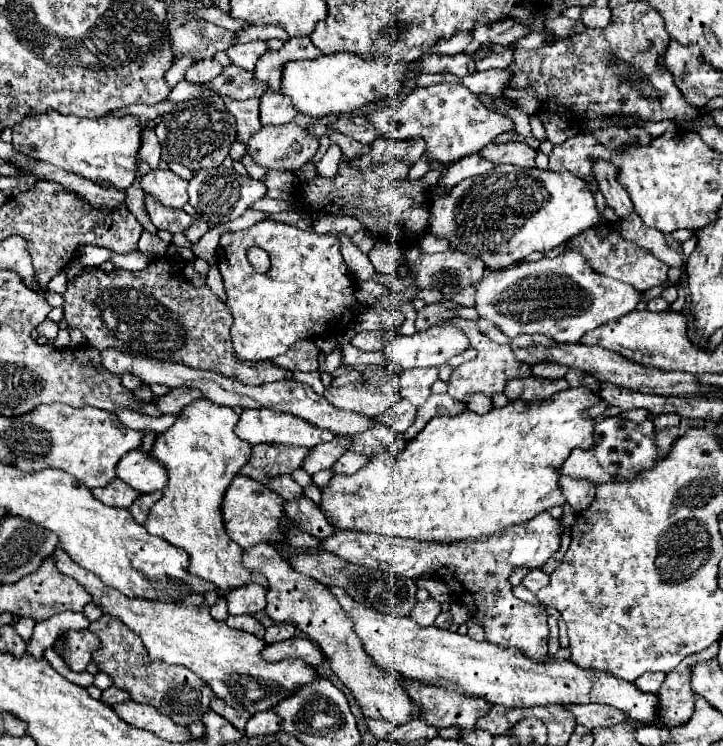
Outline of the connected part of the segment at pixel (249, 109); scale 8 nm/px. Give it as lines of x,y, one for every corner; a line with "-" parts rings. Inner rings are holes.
224,98
226,108
234,114
236,118
236,130
238,130
238,140
248,144
248,138
262,128
260,118
258,118
258,106
260,100
252,98
252,100
232,100
232,98

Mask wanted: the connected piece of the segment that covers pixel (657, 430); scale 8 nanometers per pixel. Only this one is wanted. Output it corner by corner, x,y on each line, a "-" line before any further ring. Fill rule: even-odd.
664,414
664,416
654,416
654,440
660,446
660,454
668,454
668,448
672,448
674,440
688,432
690,428
702,428
704,420
688,420
688,418
680,418
676,414

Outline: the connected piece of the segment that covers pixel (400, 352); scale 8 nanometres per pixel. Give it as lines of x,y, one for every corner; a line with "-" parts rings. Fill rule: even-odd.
434,326
432,330
426,332
416,332
414,336
396,336
388,346
386,346
386,358
392,362
392,366
400,370
412,370
412,368
430,368
430,366
442,366
446,364
452,356
462,354
464,350
470,348
470,342
466,334
456,328
456,326

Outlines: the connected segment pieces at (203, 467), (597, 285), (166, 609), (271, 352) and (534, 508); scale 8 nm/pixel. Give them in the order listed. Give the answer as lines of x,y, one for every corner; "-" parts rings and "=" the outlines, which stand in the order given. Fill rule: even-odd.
208,398
192,402
180,412
176,424
158,434
152,454
168,470
168,486
162,498
150,508
146,530
170,544
184,548
190,556
190,574
212,582
220,596
236,590
248,582
268,586
260,572
250,572
242,566
242,546
230,540
222,518
222,498
234,476
248,462
252,446
240,440
234,432
238,414
230,406
218,406
=
566,250
556,258
522,262
506,270
488,272
476,284
474,308
480,318
494,322
510,338
546,334
554,342
574,344
582,334
632,312
638,300
638,290
596,274
578,250
=
62,548
52,552
52,558
62,574
72,576
92,594
94,604
98,604
104,614
118,616
142,638
152,660
164,660
166,664
178,664
192,670
202,680
212,684
212,690
218,698
236,710
246,710
250,714
272,710
284,698
296,694
296,690
300,690
304,684
310,684
318,678
318,672
300,660
266,662
262,658
262,650
268,646
264,640
240,630
232,630
224,622
216,622
208,608
202,610
196,606
182,606
164,600
128,598
120,590
104,584
96,574
78,566
68,554
64,554
=
262,220
246,230
224,232
218,242
218,268
224,280
224,292
228,312
234,318
232,344
240,360
270,360
290,350
300,340
310,340
322,334
330,336
330,330
342,330
352,322
352,312
360,308
352,294
352,280
348,278
346,262
340,254
340,240
332,234
306,232
276,220
-
258,246
270,256
270,270
256,274
246,258
248,248
=
568,388
562,392
552,394
546,400
538,400
538,402
524,402
524,400
512,400
508,402
508,406
504,408
492,408
488,414
476,414
472,410
464,410
458,416
444,416
444,418
432,418
432,422
428,422
428,426
408,442
408,446
404,448
404,452
400,454
376,454
370,456
370,464
364,466
362,470
358,470
352,476
334,476
330,480
328,488
322,488
322,504
320,508
326,512
328,520
332,526
340,528
340,530
360,530
360,532
374,532
374,534
384,534
390,538
414,538
414,540
432,540
432,542
460,542
460,540
474,540
480,536
492,536
498,534
514,524
524,524
528,520
532,520
536,514
552,508
552,506
564,506
566,498
562,494
560,488
560,468
566,462
566,458
570,456
572,448
592,448
592,440
594,440
594,418
590,414
586,414
588,408
596,406
600,402
600,398
588,390
588,388

